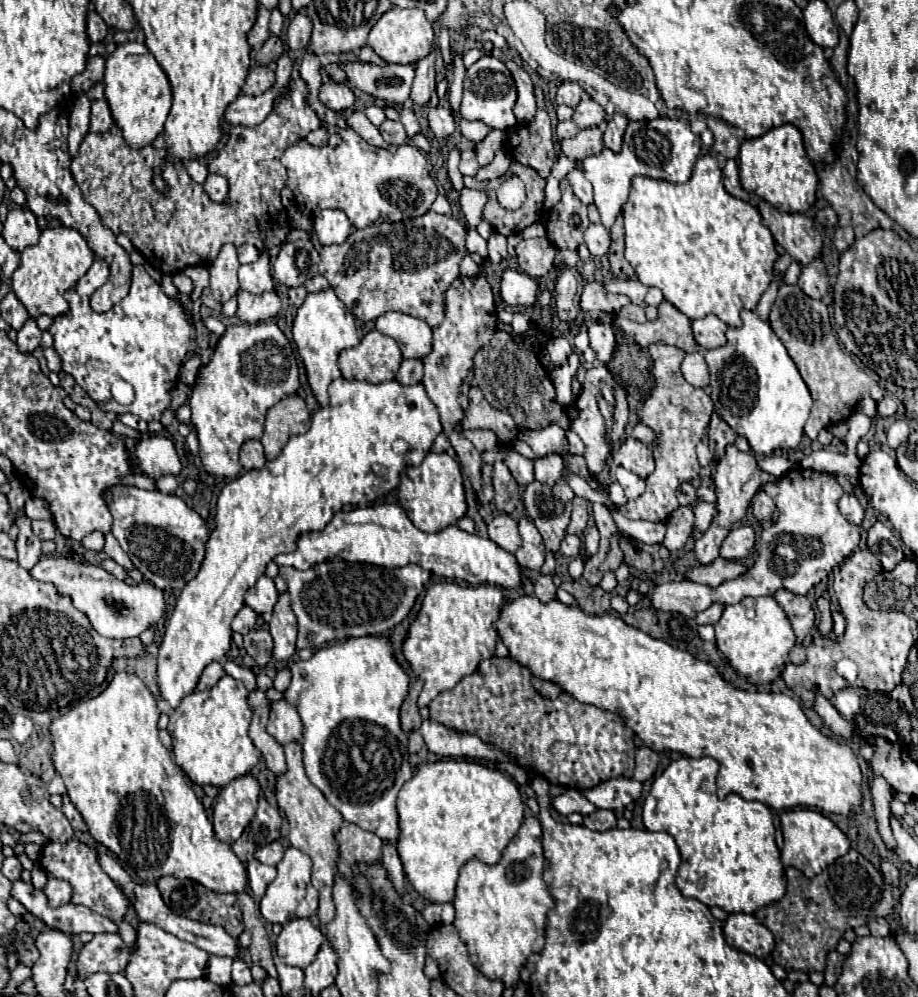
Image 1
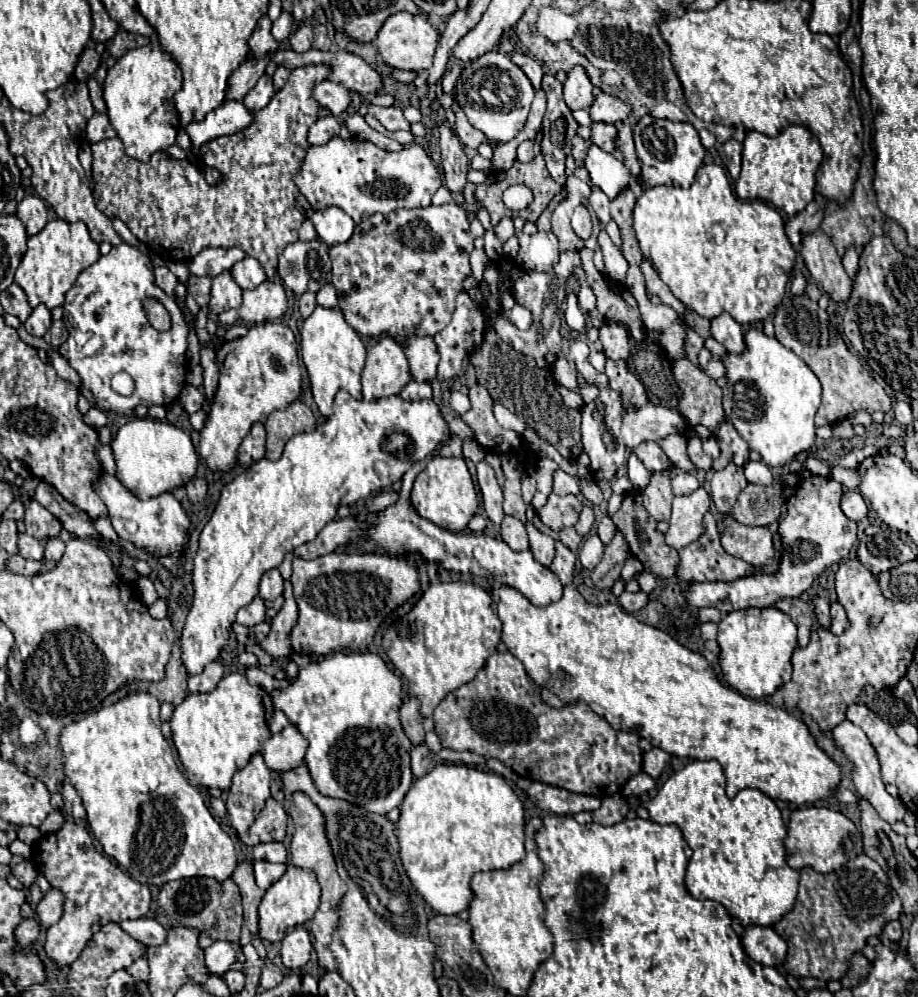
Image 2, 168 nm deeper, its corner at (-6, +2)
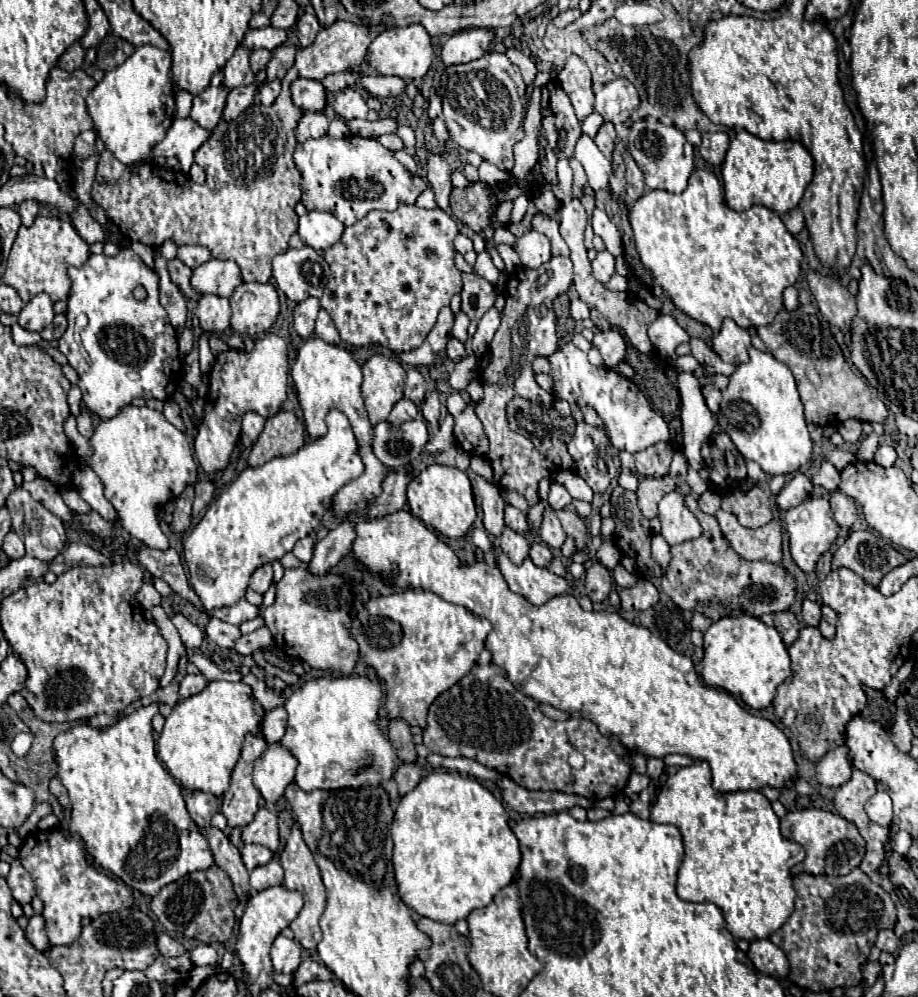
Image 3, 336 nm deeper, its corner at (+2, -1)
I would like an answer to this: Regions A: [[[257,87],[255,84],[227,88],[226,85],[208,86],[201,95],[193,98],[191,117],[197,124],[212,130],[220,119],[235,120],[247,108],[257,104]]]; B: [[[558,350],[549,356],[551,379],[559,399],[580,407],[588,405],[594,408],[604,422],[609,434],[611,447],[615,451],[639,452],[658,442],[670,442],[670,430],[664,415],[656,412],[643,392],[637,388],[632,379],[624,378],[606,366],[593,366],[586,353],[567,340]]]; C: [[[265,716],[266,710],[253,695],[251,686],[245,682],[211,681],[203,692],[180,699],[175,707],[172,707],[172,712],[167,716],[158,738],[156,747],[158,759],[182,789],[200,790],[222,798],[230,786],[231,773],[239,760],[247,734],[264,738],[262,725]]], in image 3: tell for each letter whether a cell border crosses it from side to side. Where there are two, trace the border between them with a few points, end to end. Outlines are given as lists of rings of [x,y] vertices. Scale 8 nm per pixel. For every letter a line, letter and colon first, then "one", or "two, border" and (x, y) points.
A: two, border (230, 89), (222, 109), (222, 118)
B: one
C: one

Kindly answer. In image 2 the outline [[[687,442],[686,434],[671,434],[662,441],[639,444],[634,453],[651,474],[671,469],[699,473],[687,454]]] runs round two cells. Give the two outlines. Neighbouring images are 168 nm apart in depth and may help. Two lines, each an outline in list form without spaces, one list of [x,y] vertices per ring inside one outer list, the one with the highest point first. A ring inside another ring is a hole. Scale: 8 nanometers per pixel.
[[[671,434],[658,444],[669,457],[675,471],[699,473],[687,454],[687,442],[686,434]]]
[[[647,441],[639,444],[634,453],[651,474],[673,469],[672,462],[667,457],[667,454],[663,452],[658,442]]]

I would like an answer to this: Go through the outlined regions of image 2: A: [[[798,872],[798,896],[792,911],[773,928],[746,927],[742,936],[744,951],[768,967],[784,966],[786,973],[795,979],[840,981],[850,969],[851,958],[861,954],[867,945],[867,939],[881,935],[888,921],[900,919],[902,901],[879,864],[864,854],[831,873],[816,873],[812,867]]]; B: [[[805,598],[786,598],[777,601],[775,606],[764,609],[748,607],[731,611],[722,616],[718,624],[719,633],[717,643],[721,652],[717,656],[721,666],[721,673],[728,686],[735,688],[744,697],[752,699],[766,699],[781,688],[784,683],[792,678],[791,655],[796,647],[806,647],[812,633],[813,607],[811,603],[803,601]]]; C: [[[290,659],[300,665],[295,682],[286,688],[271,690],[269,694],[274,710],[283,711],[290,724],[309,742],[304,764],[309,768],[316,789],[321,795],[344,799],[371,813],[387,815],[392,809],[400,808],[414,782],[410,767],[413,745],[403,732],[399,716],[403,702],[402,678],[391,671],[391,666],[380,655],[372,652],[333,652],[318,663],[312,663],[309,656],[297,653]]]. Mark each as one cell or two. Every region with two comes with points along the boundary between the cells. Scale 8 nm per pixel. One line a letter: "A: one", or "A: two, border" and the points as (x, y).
A: two, border (771, 928), (787, 945), (786, 957), (783, 961), (784, 965)
B: two, border (774, 608), (784, 612), (794, 622), (798, 645)
C: one

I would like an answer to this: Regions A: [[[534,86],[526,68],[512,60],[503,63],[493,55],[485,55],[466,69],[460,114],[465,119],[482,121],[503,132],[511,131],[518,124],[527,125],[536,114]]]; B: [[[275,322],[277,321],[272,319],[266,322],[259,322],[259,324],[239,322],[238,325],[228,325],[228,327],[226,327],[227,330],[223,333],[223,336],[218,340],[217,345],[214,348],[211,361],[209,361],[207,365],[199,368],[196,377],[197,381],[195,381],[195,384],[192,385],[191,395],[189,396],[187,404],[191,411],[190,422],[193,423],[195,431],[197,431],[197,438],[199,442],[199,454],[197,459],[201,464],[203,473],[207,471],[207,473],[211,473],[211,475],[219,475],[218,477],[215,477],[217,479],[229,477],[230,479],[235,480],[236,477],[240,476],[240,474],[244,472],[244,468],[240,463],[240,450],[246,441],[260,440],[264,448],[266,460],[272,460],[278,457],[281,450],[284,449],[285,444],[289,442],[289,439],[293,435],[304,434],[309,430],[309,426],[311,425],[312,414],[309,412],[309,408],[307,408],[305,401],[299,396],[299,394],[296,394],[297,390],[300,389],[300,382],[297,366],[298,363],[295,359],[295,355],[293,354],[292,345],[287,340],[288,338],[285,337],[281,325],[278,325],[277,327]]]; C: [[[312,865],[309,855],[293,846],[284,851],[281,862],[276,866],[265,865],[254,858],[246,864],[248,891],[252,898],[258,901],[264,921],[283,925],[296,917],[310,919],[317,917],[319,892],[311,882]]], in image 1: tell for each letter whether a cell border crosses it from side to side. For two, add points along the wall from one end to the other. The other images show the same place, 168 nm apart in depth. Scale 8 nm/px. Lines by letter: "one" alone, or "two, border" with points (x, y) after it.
A: two, border (505, 62), (504, 65), (513, 79), (516, 90), (516, 99), (512, 113), (518, 123)
B: two, border (295, 394), (289, 394), (281, 398), (266, 411), (260, 440)
C: two, border (276, 866), (276, 874), (268, 883), (259, 901)

